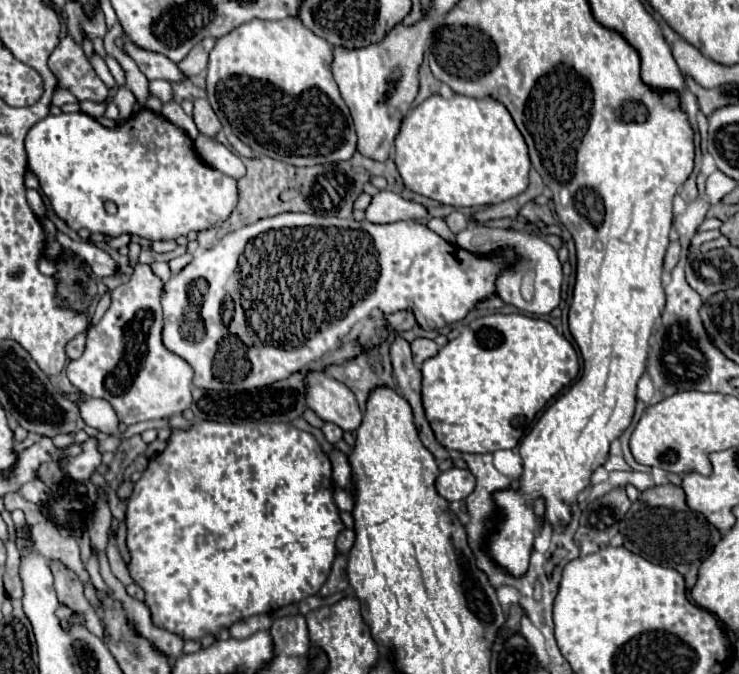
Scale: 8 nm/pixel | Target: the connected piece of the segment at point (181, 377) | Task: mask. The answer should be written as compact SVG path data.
M137 265L133 275L127 283L119 285L111 293L111 305L103 319L87 331L87 347L85 353L67 365L69 381L87 397L105 399L117 411L117 417L125 425L135 425L141 421L155 421L167 419L173 415L181 415L191 407L191 379L193 371L191 365L177 357L175 353L167 351L161 343L161 327L163 327L163 313L161 313L161 291L163 283L149 265Z

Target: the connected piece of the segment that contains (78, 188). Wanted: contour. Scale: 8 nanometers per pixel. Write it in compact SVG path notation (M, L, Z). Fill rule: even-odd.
M149 109L139 111L115 129L105 129L97 119L81 111L47 115L27 133L25 149L29 171L37 175L43 193L53 205L53 211L75 231L89 229L91 233L107 233L111 237L129 233L153 241L169 241L179 235L187 235L189 231L219 225L237 203L237 181L201 163L193 151L193 141L165 117ZM107 201L117 205L117 215L109 215L105 211Z

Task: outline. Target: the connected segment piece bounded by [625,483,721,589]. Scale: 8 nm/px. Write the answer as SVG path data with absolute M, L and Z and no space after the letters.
M671 483L651 487L641 493L625 523L625 547L651 563L659 563L663 567L673 567L675 571L679 571L687 581L687 589L691 589L697 581L699 563L703 563L703 559L711 555L715 543L719 543L721 539L719 529L707 523L707 519L697 511L691 511L687 507L683 489Z

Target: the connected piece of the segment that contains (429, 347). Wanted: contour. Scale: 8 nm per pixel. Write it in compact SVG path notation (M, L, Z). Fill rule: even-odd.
M417 339L417 341L413 341L411 351L413 351L413 361L415 363L425 363L427 359L431 359L431 355L439 353L439 347L431 339Z

